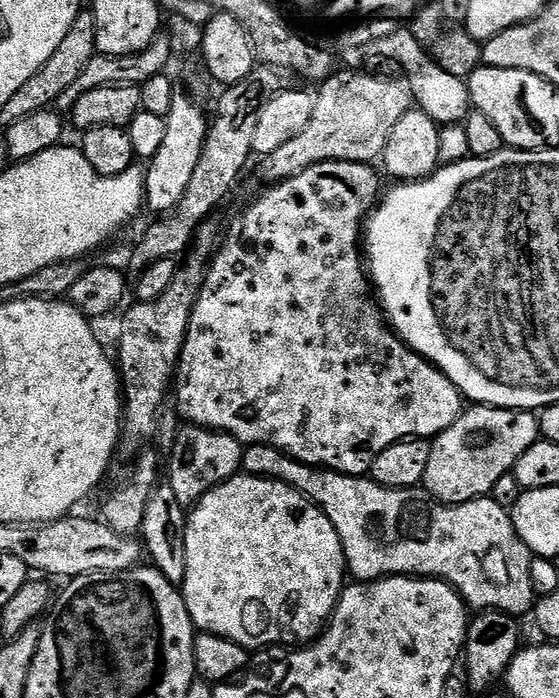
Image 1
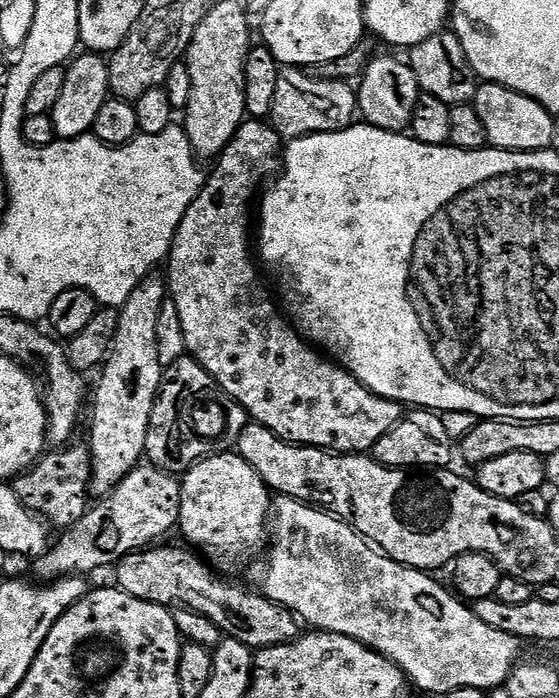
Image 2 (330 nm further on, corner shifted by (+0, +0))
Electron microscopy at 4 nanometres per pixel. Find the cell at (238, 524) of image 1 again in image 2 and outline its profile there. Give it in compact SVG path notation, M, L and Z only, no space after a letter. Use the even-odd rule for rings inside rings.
M221 452L218 456L199 460L190 471L183 473L180 480L178 532L209 561L229 560L232 564L248 564L255 556L263 557L270 544L270 517L273 512L273 493L262 482L254 466L238 454Z

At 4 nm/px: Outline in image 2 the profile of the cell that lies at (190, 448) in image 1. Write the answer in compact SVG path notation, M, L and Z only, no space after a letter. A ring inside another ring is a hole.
M191 356L178 358L169 368L164 369L164 382L156 396L156 405L150 414L150 430L146 434L146 460L153 468L161 472L183 474L190 471L199 460L208 456L218 456L221 452L232 452L235 449L242 430L250 422L248 411L242 407L198 361Z

